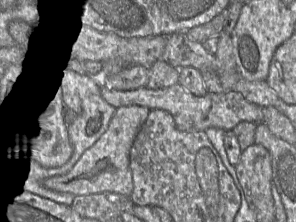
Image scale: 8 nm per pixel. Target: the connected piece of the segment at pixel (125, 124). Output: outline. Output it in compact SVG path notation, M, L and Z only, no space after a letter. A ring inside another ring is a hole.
M125 106L116 109L108 128L97 142L87 149L65 175L53 178L48 187L56 192L75 196L113 192L130 197L133 191L129 156L132 144L145 123L150 109L144 106Z

